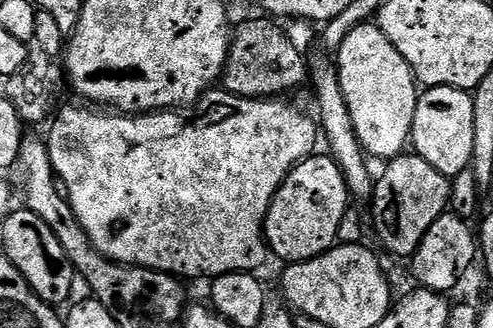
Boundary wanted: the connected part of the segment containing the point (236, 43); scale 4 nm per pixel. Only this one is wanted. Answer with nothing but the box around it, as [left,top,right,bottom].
[221,17,308,98]

